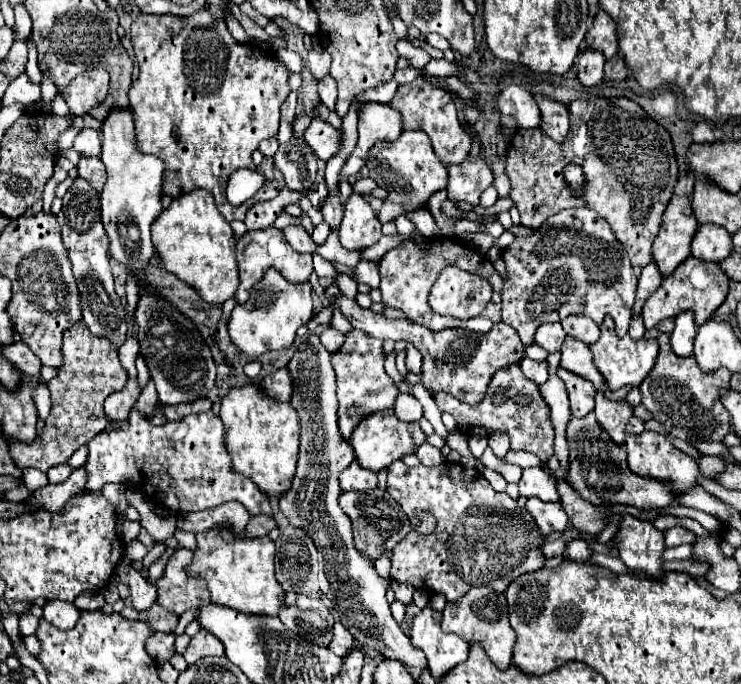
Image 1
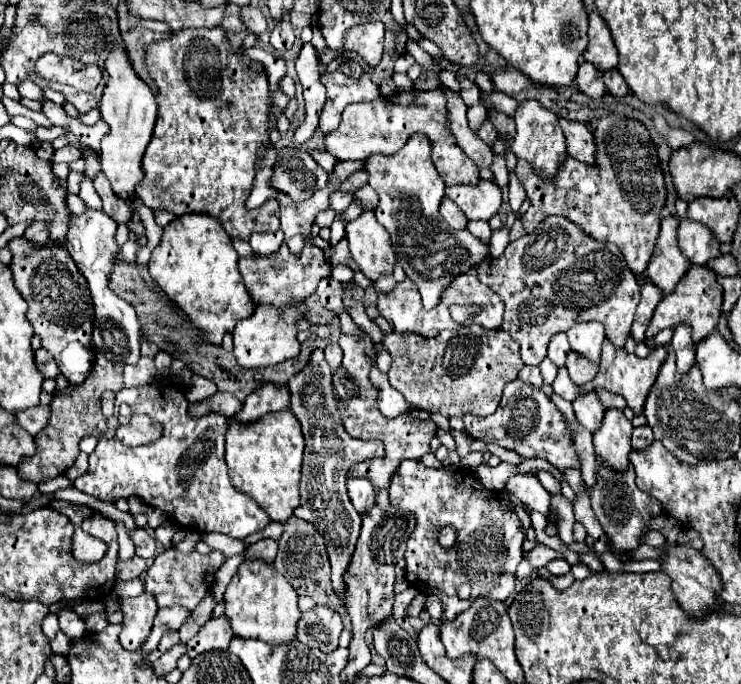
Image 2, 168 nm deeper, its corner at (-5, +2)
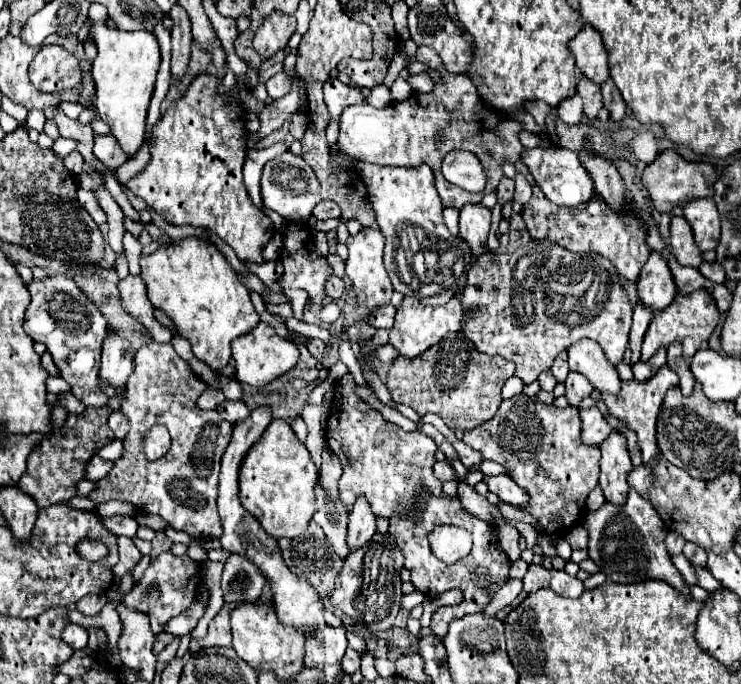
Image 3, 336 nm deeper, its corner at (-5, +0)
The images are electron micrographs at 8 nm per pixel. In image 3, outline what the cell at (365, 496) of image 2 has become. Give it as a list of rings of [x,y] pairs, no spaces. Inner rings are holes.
[[[361,496],[349,514],[349,532],[347,532],[349,550],[355,552],[367,546],[367,542],[373,540],[373,534],[375,534],[375,516],[371,512],[369,502],[365,502]]]

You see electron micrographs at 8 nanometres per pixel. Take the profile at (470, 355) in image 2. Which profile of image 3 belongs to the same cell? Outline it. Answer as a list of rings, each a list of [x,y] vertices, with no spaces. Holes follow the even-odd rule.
[[[449,334],[443,342],[425,350],[419,358],[399,356],[389,370],[387,388],[397,404],[411,406],[419,416],[429,412],[441,416],[451,430],[473,430],[491,420],[501,404],[501,388],[515,372],[515,366],[501,356],[479,354],[475,346],[459,334]]]

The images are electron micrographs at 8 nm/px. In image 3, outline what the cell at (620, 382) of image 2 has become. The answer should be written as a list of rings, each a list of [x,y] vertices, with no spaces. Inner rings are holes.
[[[663,366],[651,380],[647,382],[637,382],[637,380],[629,380],[621,384],[621,392],[617,396],[603,392],[601,400],[605,402],[609,414],[613,418],[619,418],[621,422],[627,424],[629,430],[633,430],[637,434],[637,442],[641,446],[641,454],[643,454],[643,464],[653,462],[659,456],[659,446],[655,442],[655,434],[657,434],[657,414],[659,414],[659,406],[663,404],[663,398],[667,394],[669,388],[679,386],[679,378],[673,370],[669,370],[669,366]]]

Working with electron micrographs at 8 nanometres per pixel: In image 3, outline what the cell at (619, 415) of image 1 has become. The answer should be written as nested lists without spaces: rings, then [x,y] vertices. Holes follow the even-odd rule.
[[[613,432],[603,444],[601,444],[601,476],[599,486],[603,488],[605,502],[611,502],[615,506],[623,506],[627,502],[627,476],[633,470],[627,442],[619,432]]]

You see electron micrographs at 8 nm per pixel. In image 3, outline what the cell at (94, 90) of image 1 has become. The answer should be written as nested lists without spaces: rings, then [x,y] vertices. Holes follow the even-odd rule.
[[[43,46],[29,66],[29,78],[41,92],[77,88],[81,82],[79,60],[61,46]]]

